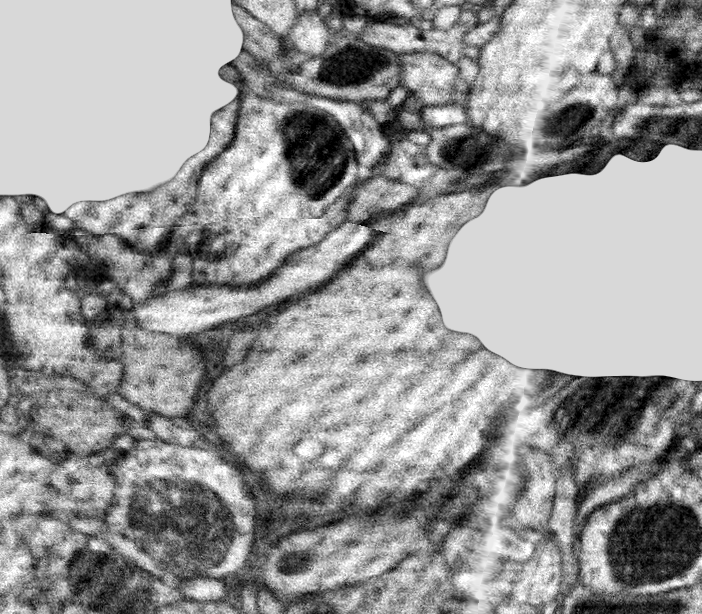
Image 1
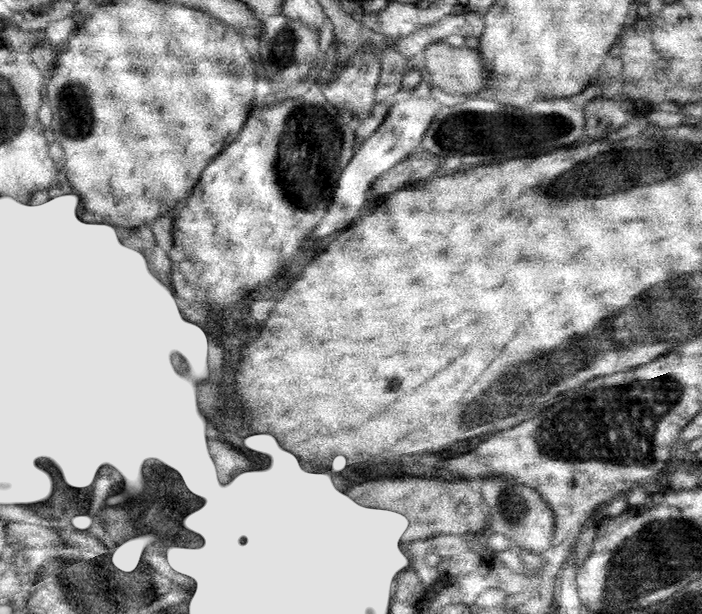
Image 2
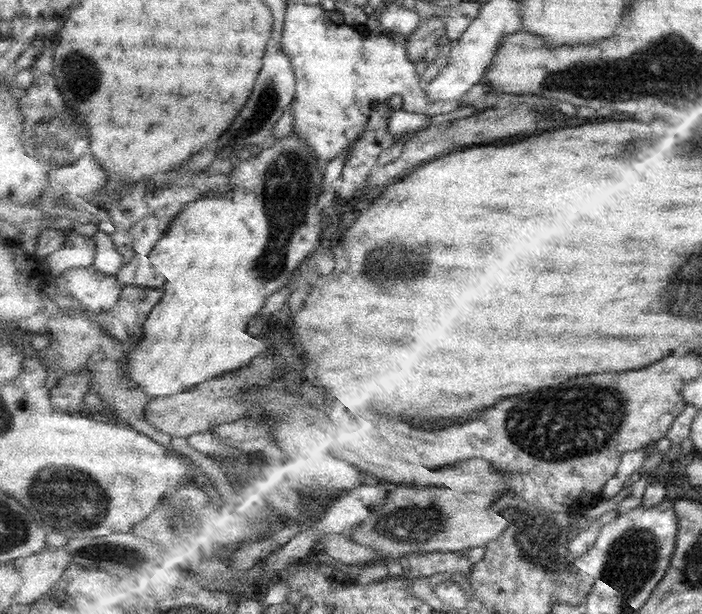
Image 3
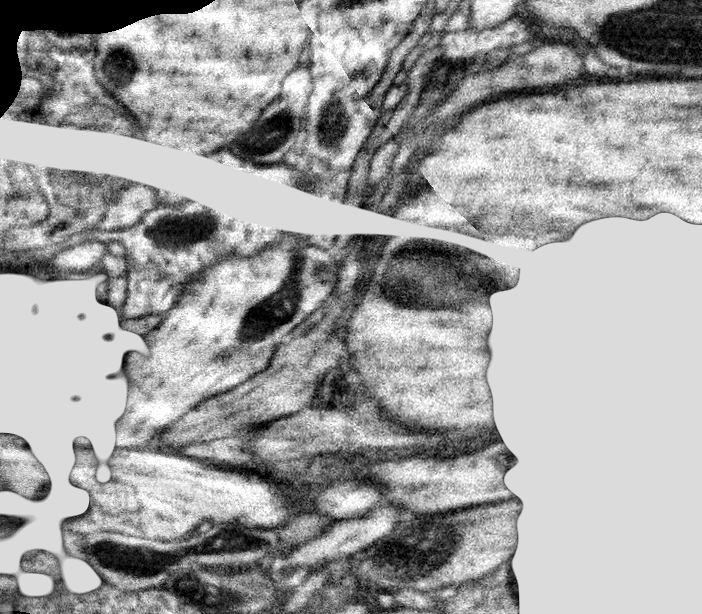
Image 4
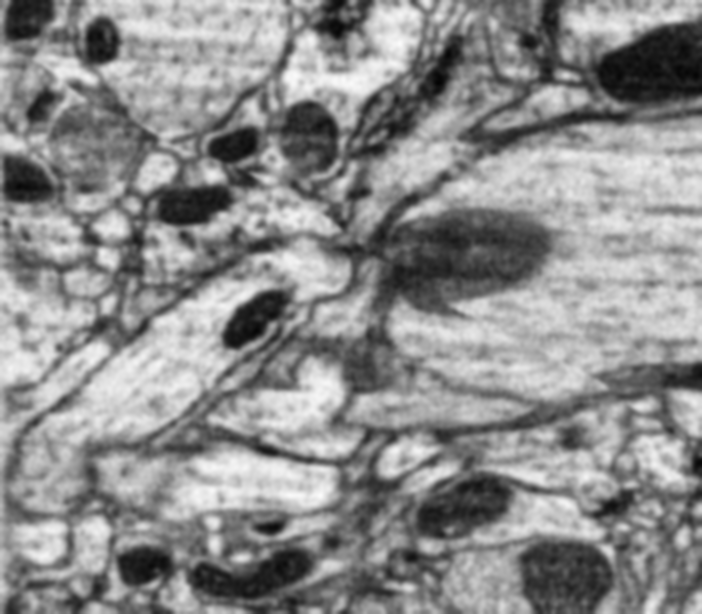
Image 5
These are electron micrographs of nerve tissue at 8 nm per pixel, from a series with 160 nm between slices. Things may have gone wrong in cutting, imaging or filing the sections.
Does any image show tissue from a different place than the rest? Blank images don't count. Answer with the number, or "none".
none

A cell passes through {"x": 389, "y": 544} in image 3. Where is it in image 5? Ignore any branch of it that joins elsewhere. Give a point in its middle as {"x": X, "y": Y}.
{"x": 475, "y": 511}

